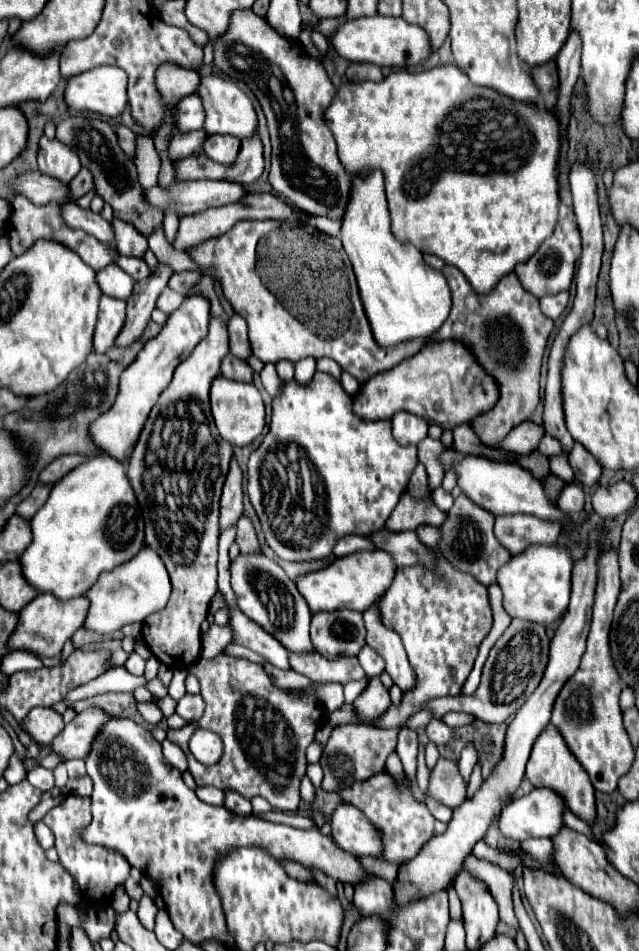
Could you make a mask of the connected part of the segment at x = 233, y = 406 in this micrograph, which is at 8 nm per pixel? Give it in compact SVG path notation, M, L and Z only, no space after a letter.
M221 374L211 384L211 414L219 434L231 446L251 444L263 432L263 426L265 426L265 406L263 406L261 392L255 388L255 384L229 380L229 378L223 378Z

